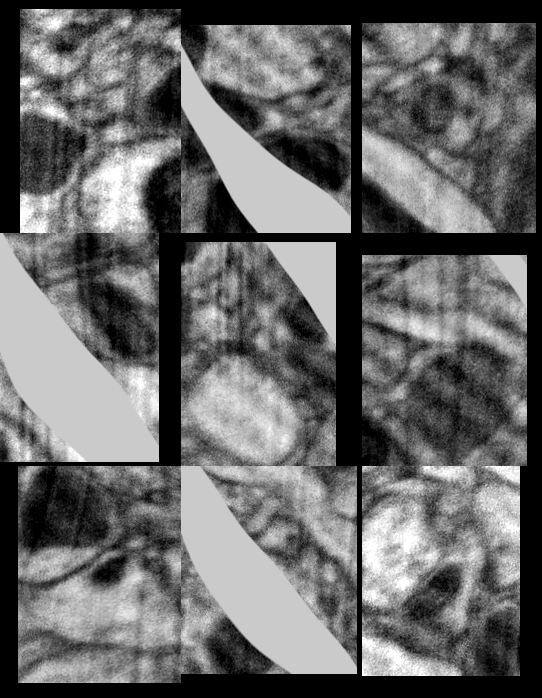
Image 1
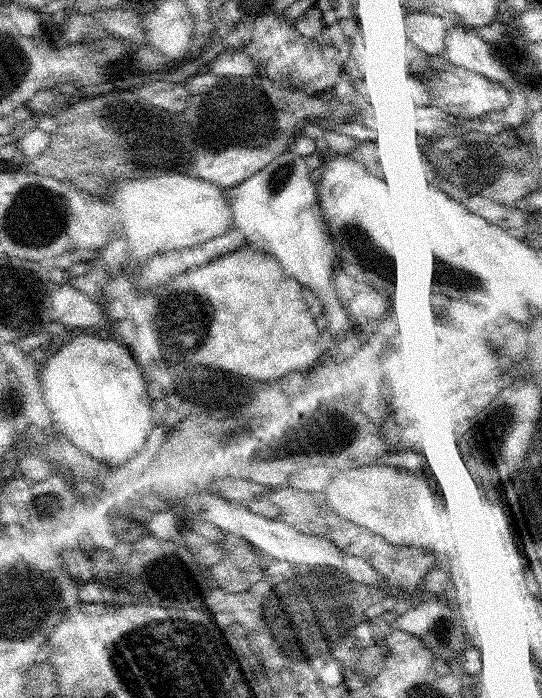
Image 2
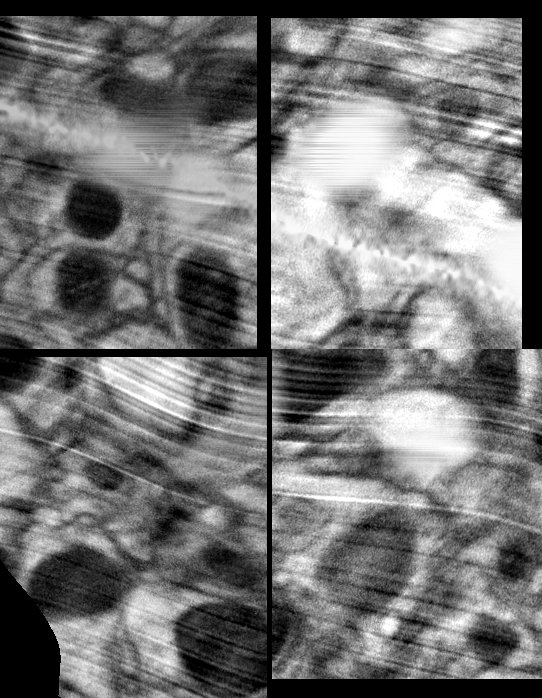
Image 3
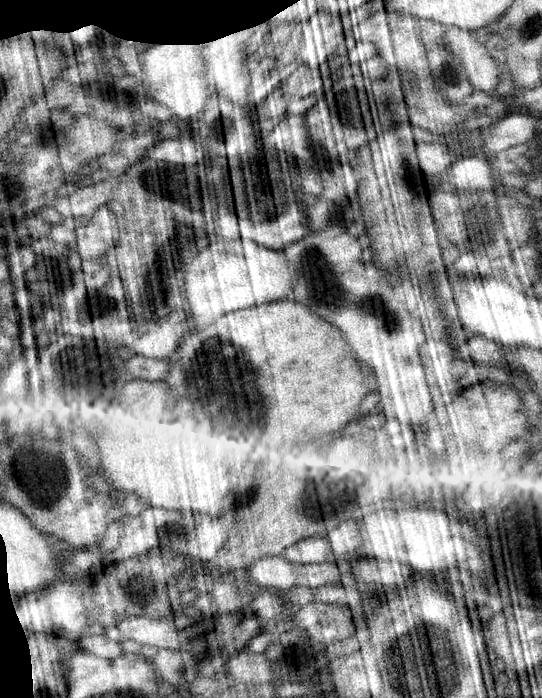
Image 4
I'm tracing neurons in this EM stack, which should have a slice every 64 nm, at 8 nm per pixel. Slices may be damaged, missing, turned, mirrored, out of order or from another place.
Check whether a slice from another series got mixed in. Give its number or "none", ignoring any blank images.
none

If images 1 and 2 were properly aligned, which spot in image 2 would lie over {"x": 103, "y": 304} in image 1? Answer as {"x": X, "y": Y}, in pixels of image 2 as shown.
{"x": 129, "y": 123}

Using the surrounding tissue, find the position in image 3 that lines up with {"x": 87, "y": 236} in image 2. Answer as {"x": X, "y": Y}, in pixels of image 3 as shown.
{"x": 134, "y": 222}

